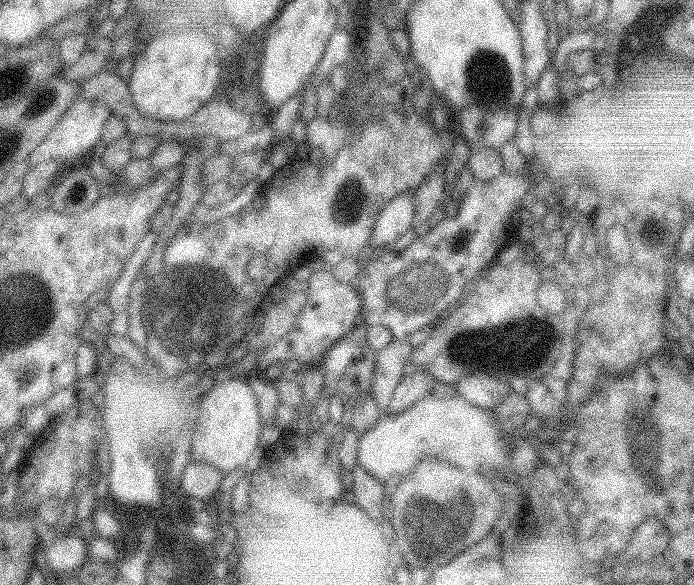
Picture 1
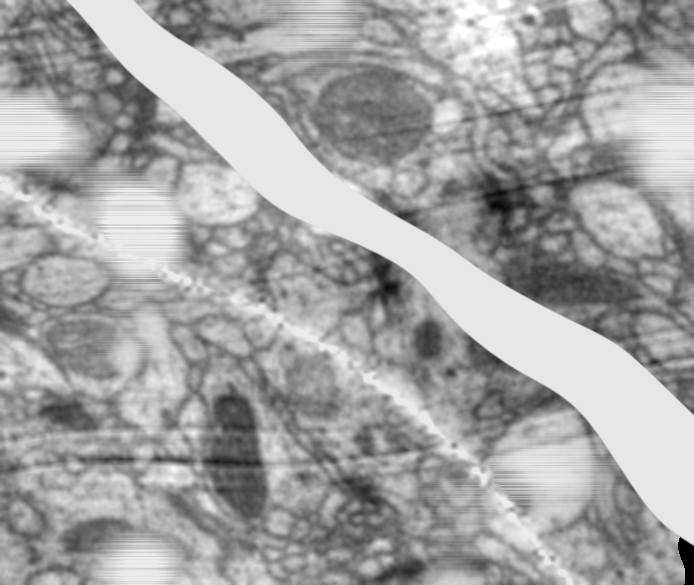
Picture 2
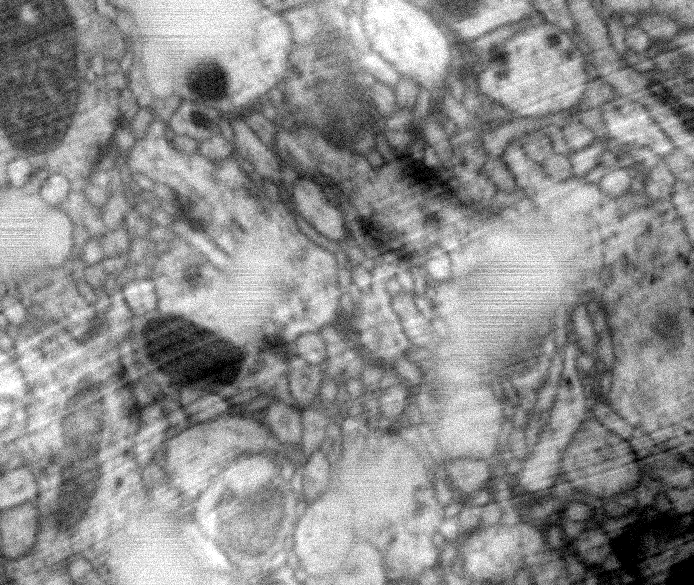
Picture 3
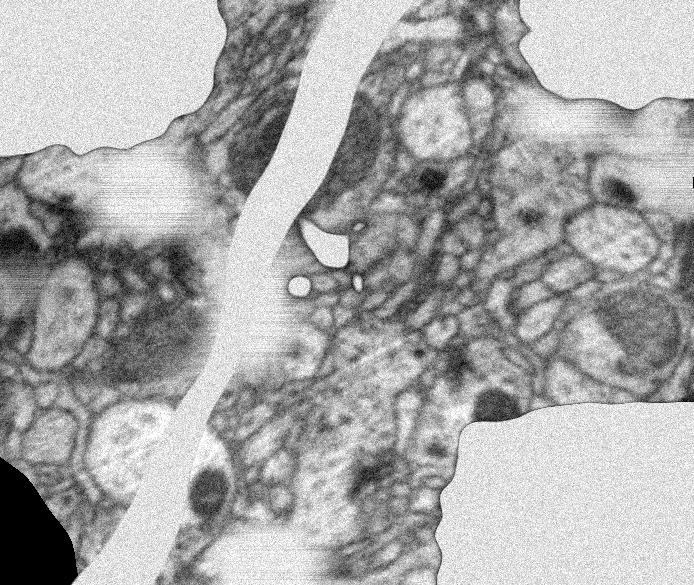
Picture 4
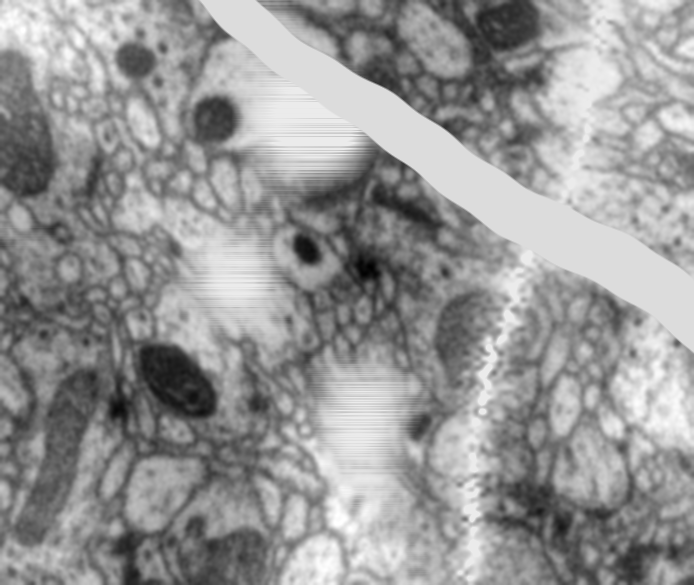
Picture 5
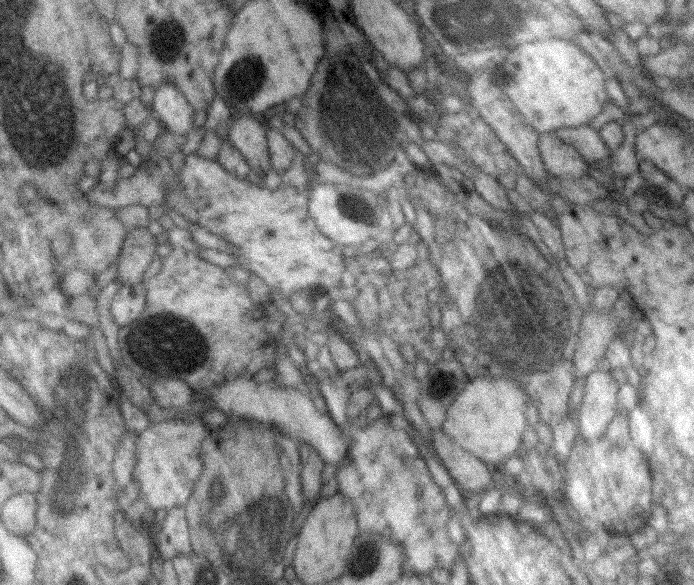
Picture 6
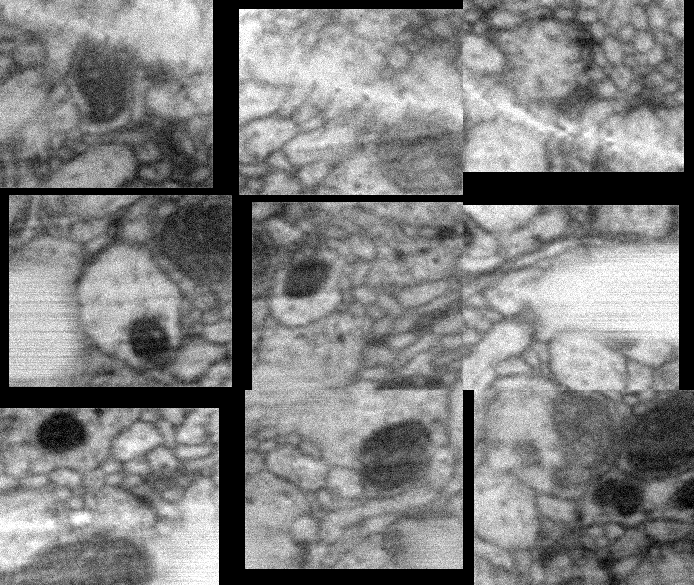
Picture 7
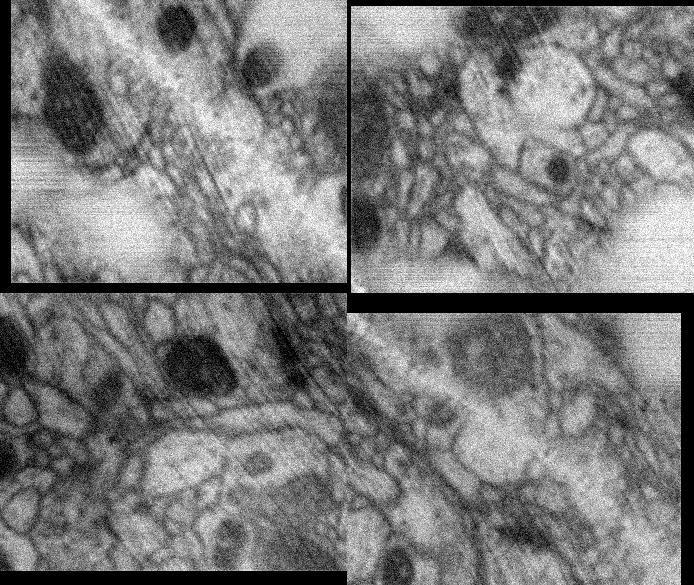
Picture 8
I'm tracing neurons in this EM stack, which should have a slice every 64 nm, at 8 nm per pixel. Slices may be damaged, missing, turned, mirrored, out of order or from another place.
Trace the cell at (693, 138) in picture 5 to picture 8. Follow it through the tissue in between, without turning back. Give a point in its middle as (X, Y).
(659, 155)

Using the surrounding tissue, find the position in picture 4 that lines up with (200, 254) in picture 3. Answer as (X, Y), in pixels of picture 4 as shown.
(415, 451)

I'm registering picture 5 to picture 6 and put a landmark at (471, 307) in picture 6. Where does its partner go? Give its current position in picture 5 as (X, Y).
(437, 347)

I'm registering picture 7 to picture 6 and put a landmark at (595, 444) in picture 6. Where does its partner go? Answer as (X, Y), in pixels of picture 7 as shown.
(513, 67)

